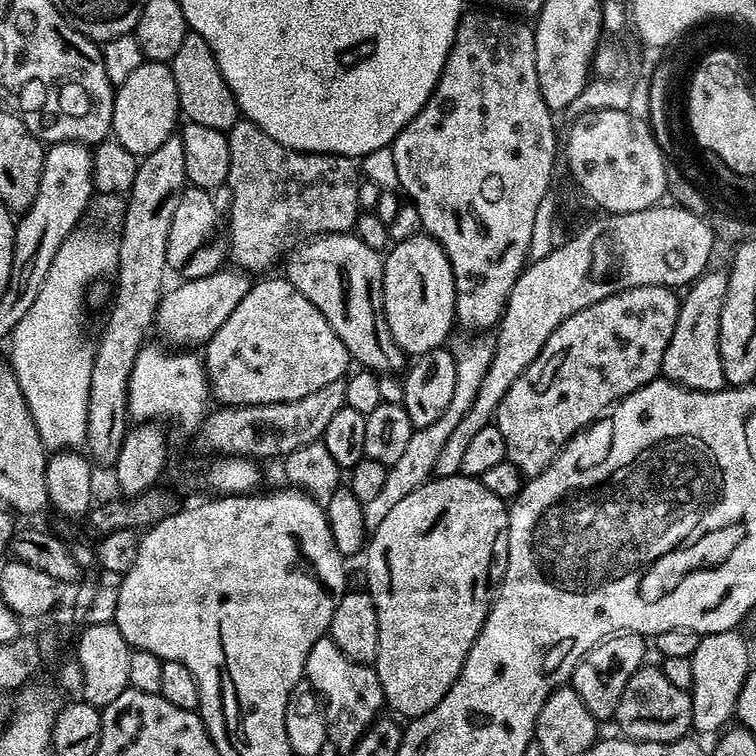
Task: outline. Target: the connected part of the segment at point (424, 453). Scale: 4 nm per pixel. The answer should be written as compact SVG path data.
M484 334L477 336L480 336L477 340L466 341L461 346L460 352L455 353L454 395L450 398L450 406L446 406L446 410L442 410L442 414L433 424L413 431L402 458L398 458L398 462L394 462L389 467L382 491L369 504L364 505L365 525L380 524L382 518L386 518L386 514L390 514L390 509L398 506L398 502L402 502L402 498L406 498L406 494L418 490L418 486L422 486L433 475L435 462L438 454L441 453L442 446L449 439L449 435L453 433L454 426L458 424L462 414L466 414L466 410L470 410L470 406L478 394L478 386L482 386L482 378L486 378L486 370L490 370L493 341L489 337L487 340Z

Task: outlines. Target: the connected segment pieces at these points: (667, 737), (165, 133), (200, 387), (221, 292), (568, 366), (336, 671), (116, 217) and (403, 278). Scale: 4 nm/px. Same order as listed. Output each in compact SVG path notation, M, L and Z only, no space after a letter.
M641 666L626 682L626 690L622 690L622 702L618 702L618 710L614 717L615 723L620 723L620 728L629 740L645 740L646 742L670 742L679 740L689 735L692 728L692 698L685 689L674 686L667 680L663 667L648 668Z
M145 59L143 64L126 78L112 98L112 130L114 140L137 158L149 156L166 138L177 131L176 119L181 119L178 102L178 86L174 86L174 74L167 63Z
M141 348L128 383L128 410L137 421L151 421L160 416L181 416L188 420L191 416L205 415L204 403L210 400L208 378L201 357L190 353L184 350L176 354L180 356L171 356L160 348Z
M221 270L210 274L206 278L185 280L177 283L177 288L169 287L160 297L160 304L156 307L155 331L160 331L172 344L177 344L177 349L184 350L188 344L207 345L211 338L230 318L234 306L246 298L246 294L253 286L249 273L243 270Z
M643 284L640 288L627 288L618 294L610 294L606 298L602 298L602 302L594 302L590 306L578 310L578 314L570 314L570 318L563 320L554 330L554 334L550 334L550 338L546 338L546 346L542 346L538 358L534 358L534 362L530 362L530 366L525 368L524 373L510 386L510 390L506 390L494 417L495 426L498 430L502 430L502 439L506 442L506 458L511 464L518 466L525 478L545 472L552 464L554 457L564 449L564 445L577 432L581 432L589 424L599 420L616 401L621 400L624 396L629 396L634 390L646 386L651 380L655 380L661 375L666 346L670 346L670 338L674 334L674 326L680 313L680 302L681 297L673 289L663 288L658 284Z
M330 638L314 642L310 646L310 654L306 654L306 666L304 667L304 679L310 681L312 689L322 701L324 709L324 721L328 731L328 744L336 747L344 754L351 753L352 747L364 737L364 732L381 715L380 708L385 707L384 691L378 682L378 674L375 667L366 664L355 664Z
M100 194L91 201L91 211L108 216L112 228L85 223L68 235L66 242L58 246L50 270L46 270L46 282L42 282L38 298L34 298L30 310L26 310L18 326L14 326L10 337L10 367L16 373L18 386L44 445L52 450L80 446L86 441L90 374L97 341L93 337L91 340L84 329L84 299L88 296L88 284L103 276L111 277L118 268L117 229L124 219L125 203L123 195Z
M417 234L393 243L383 262L384 317L396 344L412 358L441 347L456 320L456 287L446 250L433 236Z

